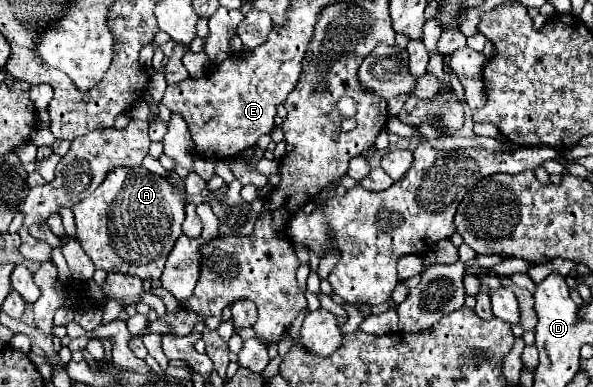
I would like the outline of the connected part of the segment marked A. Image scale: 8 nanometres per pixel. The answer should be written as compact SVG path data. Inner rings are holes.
M144 167L114 169L114 173L108 173L106 181L90 197L86 197L86 201L74 205L72 211L76 217L78 241L96 269L110 273L130 273L140 279L160 279L162 265L166 263L176 239L182 235L182 221L186 217L182 197L172 191L172 185L158 175L148 173Z

